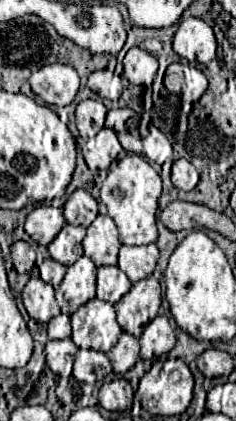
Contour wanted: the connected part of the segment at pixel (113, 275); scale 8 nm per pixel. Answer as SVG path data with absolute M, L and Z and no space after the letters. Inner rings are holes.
M98 267L98 285L96 285L98 299L116 303L124 293L130 291L130 287L132 287L130 279L118 267Z

